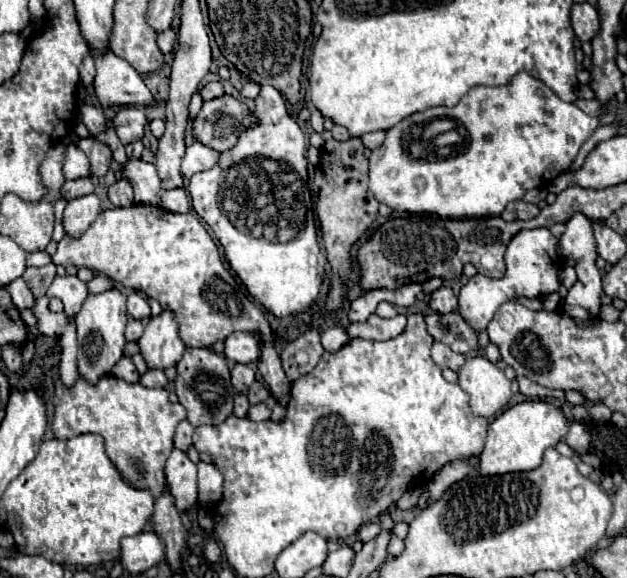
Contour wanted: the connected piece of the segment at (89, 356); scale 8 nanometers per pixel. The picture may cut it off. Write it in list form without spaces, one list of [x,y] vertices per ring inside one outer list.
[[[107,290],[103,294],[89,294],[83,302],[81,312],[75,316],[77,324],[77,370],[79,376],[89,382],[97,384],[97,380],[111,372],[111,368],[121,360],[125,348],[125,324],[127,324],[127,308],[125,308],[125,294],[121,290]]]

